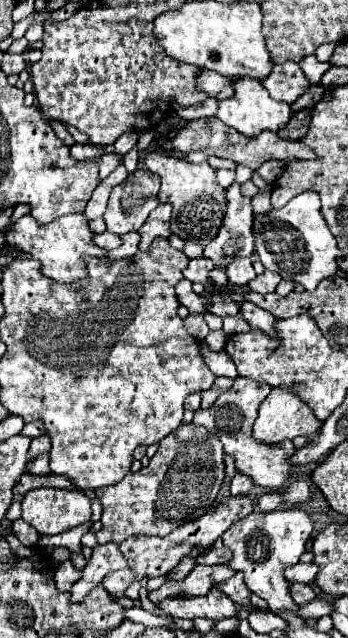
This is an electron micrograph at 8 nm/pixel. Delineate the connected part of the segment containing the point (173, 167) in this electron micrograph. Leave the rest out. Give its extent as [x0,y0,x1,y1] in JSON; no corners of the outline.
[143,152,225,246]

